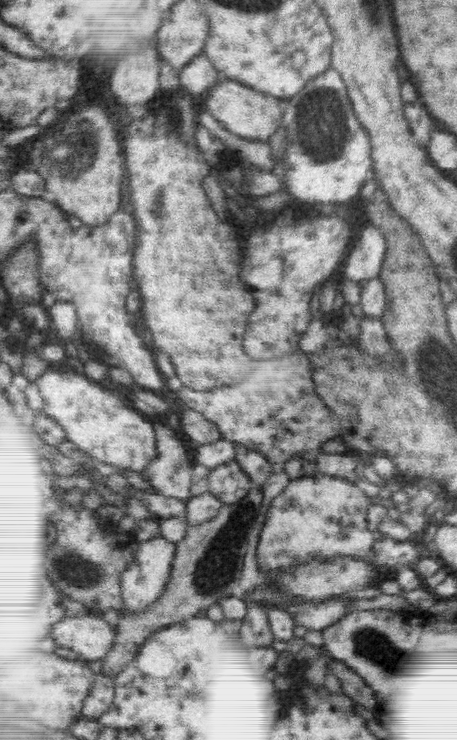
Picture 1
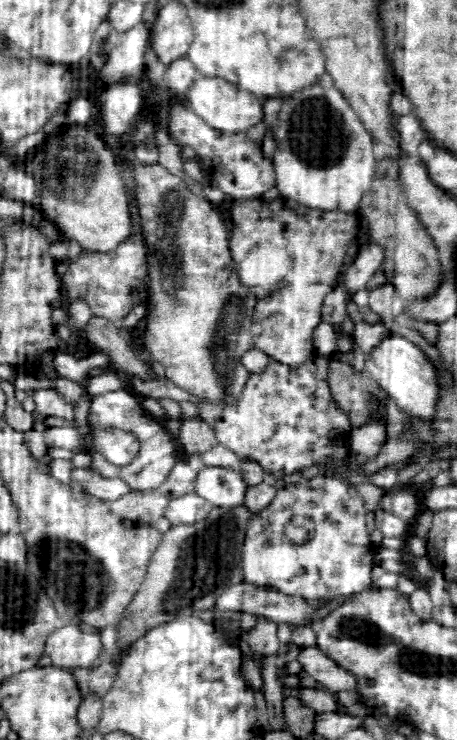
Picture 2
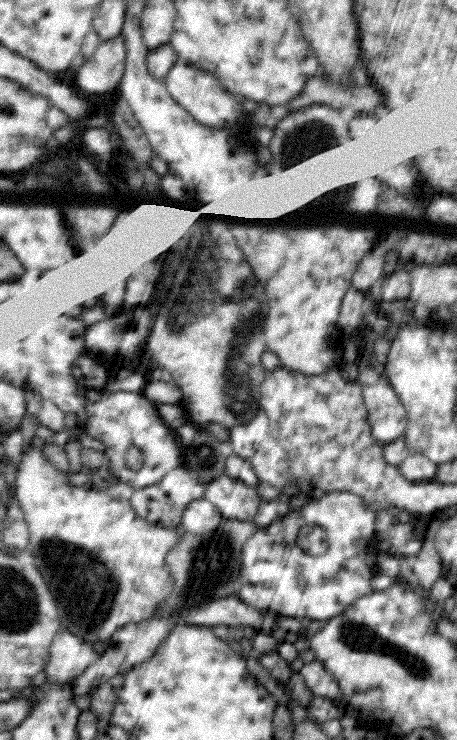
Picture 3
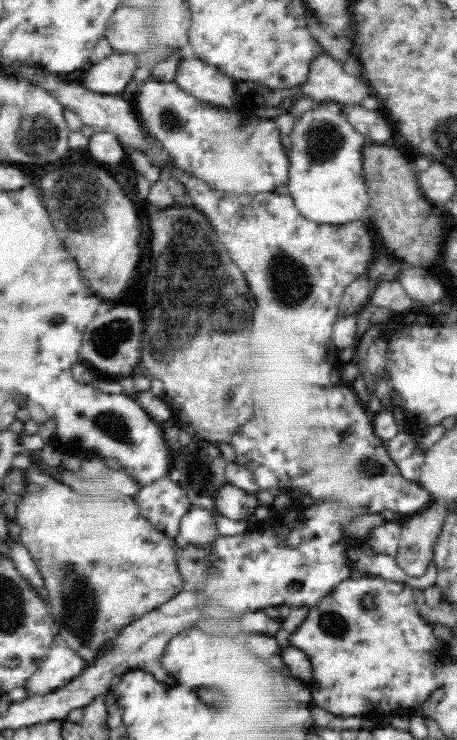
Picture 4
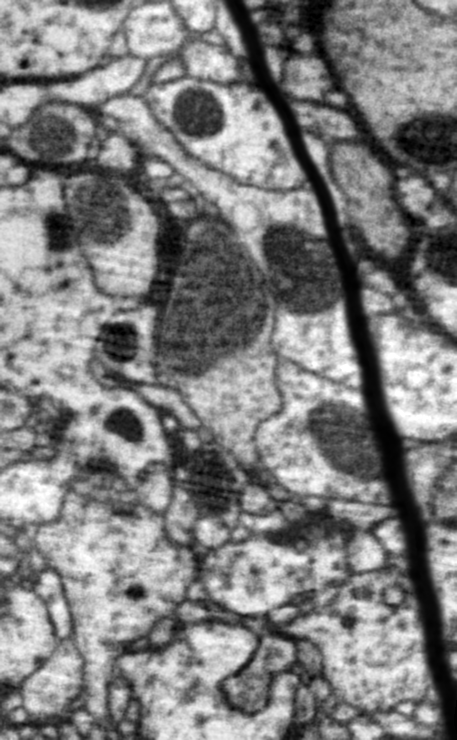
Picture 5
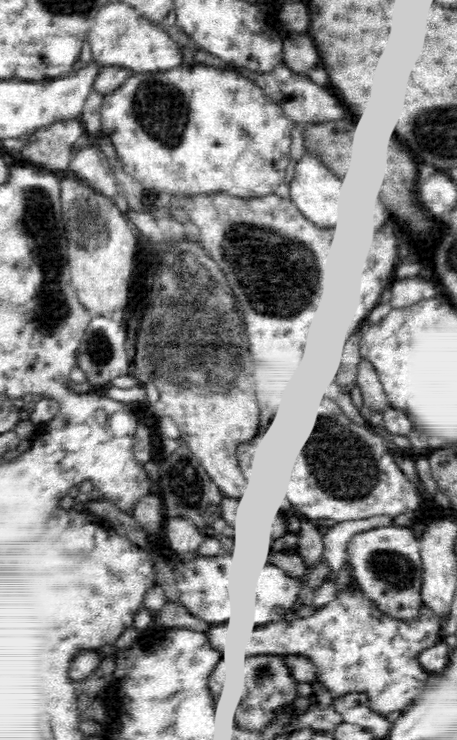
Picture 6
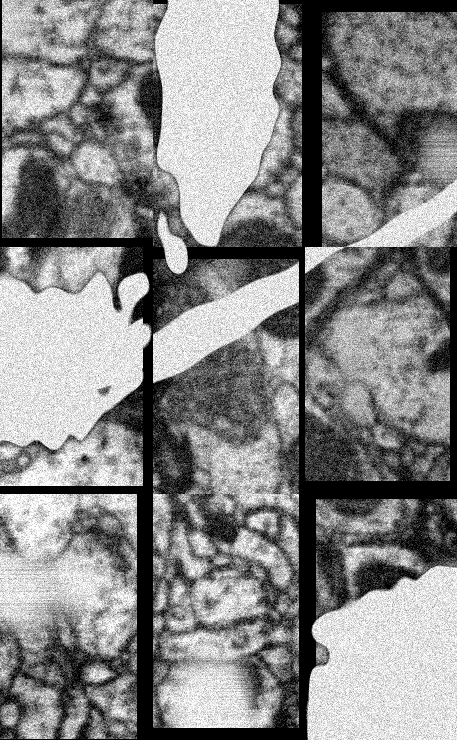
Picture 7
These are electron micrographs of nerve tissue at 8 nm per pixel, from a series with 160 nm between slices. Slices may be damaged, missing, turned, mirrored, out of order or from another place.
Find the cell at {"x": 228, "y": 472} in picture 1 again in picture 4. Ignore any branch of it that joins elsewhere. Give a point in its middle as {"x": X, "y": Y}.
{"x": 231, "y": 503}

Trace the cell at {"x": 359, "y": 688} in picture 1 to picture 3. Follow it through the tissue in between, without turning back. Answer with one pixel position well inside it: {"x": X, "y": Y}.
{"x": 321, "y": 683}

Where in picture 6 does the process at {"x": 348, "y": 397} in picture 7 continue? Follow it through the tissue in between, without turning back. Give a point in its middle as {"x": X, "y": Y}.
{"x": 374, "y": 395}

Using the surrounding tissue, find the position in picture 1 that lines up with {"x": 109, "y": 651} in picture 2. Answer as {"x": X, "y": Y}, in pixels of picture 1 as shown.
{"x": 113, "y": 652}

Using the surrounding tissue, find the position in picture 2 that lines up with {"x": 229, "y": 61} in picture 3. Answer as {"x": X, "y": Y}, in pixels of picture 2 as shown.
{"x": 241, "y": 58}

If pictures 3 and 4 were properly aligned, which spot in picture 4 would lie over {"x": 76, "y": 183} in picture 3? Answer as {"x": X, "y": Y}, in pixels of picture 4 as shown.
{"x": 89, "y": 173}

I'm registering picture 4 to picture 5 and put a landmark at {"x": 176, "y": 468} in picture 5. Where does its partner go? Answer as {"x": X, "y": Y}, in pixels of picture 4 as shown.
{"x": 165, "y": 471}

